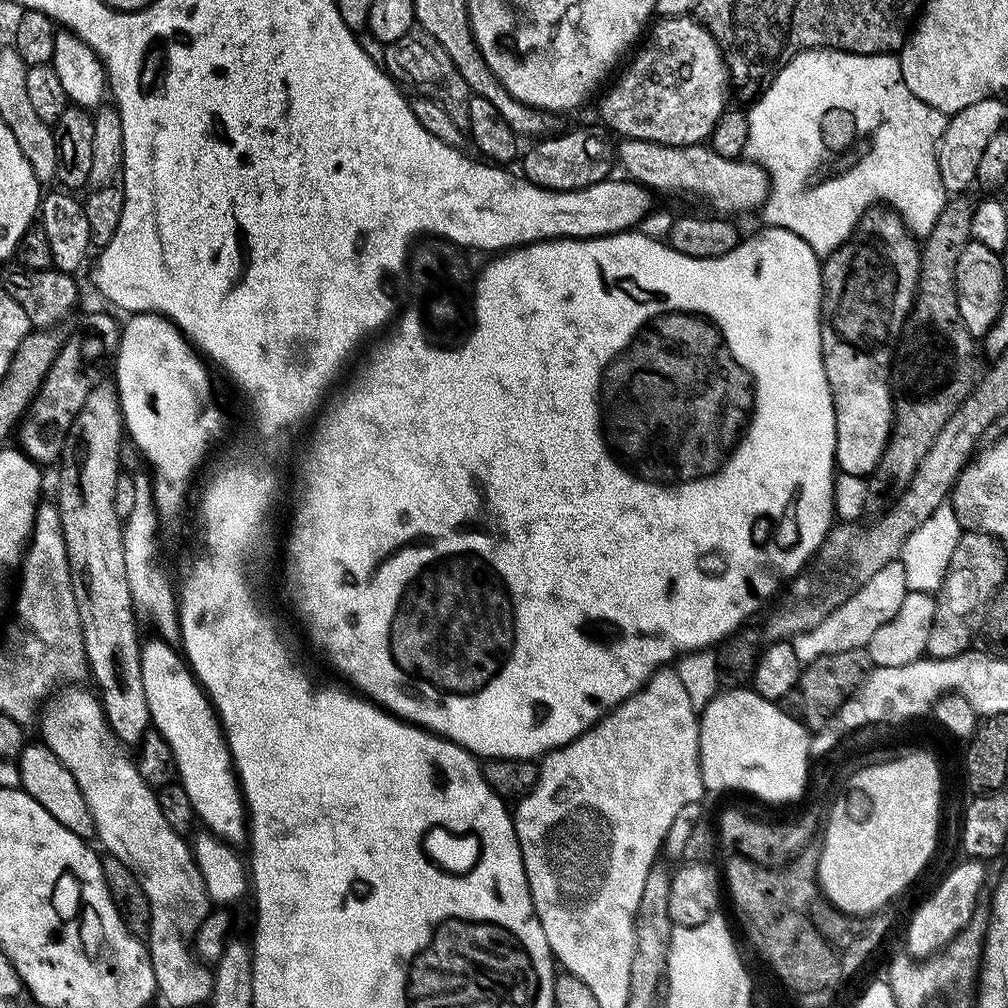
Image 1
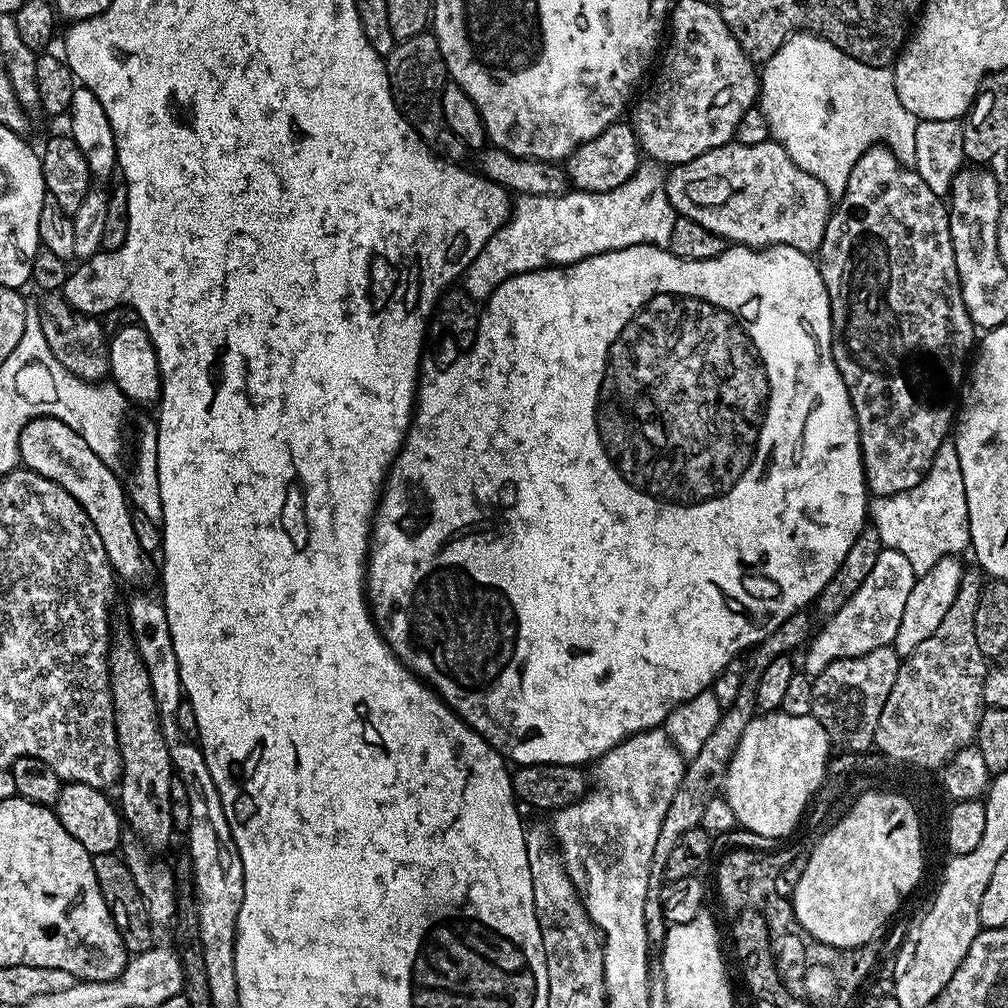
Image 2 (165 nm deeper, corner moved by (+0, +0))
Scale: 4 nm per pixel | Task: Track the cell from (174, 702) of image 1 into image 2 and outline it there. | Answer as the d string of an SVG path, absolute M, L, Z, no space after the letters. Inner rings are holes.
M52 417L32 419L22 430L19 450L21 463L25 467L62 486L86 511L106 550L113 573L119 579L134 578L140 585L146 585L154 570L153 557L142 550L142 544L134 531L133 509L128 492L125 483L123 486L116 476L116 470L102 462L80 434L60 419Z

